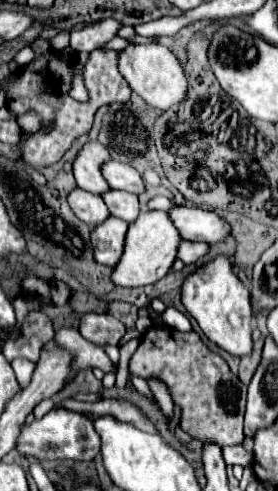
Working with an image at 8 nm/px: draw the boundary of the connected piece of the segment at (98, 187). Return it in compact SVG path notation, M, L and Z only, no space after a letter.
M88 142L76 162L74 162L74 178L78 188L92 192L92 194L104 194L106 190L110 190L108 182L104 182L102 178L102 164L110 160L110 152L100 144L100 142Z

